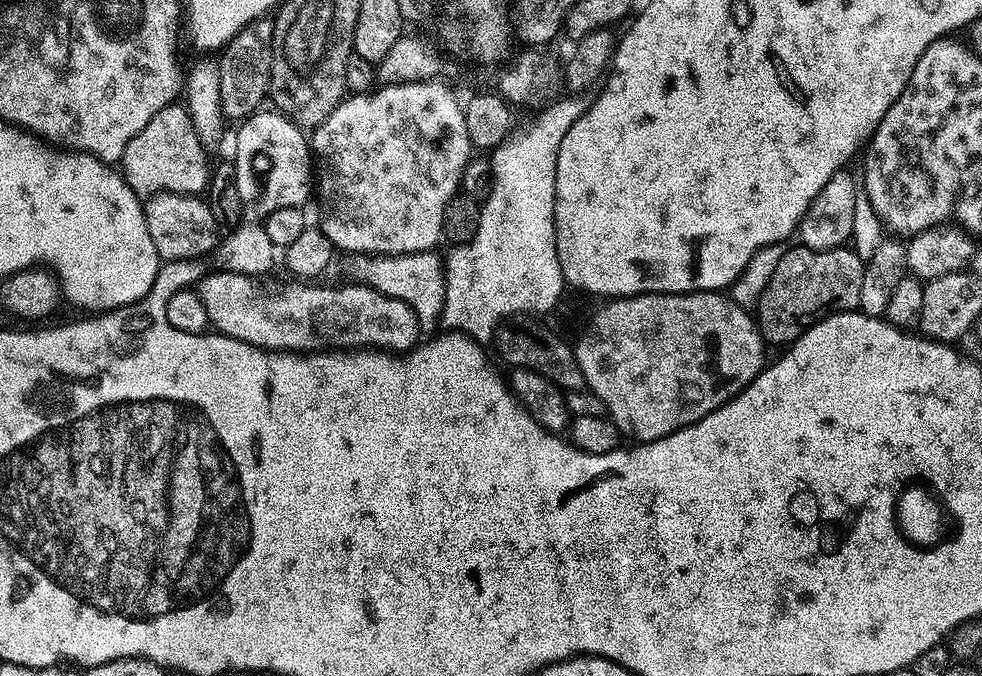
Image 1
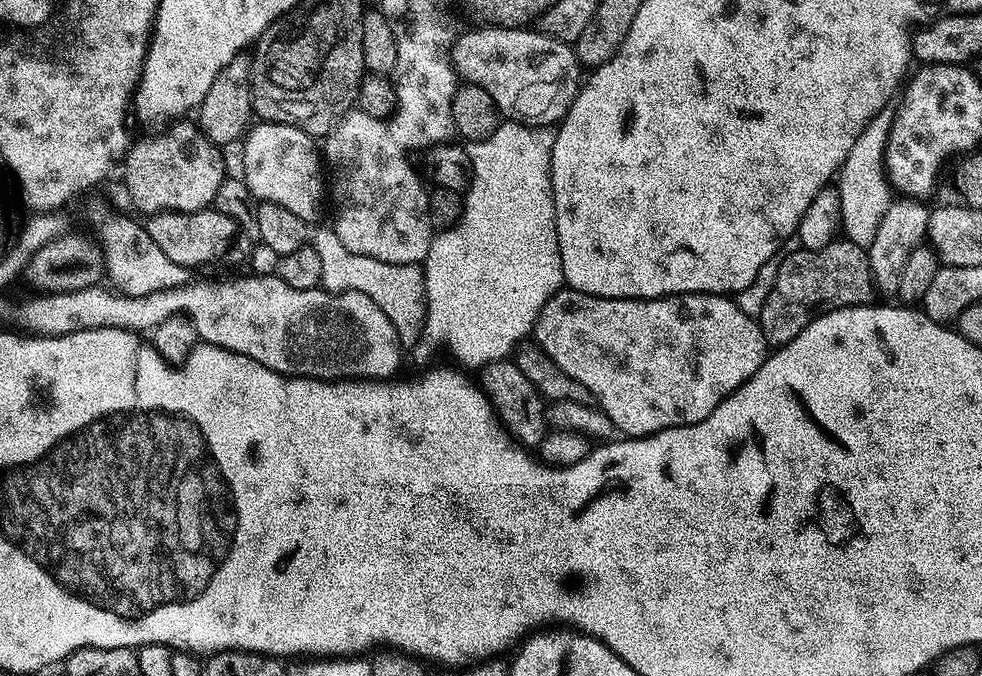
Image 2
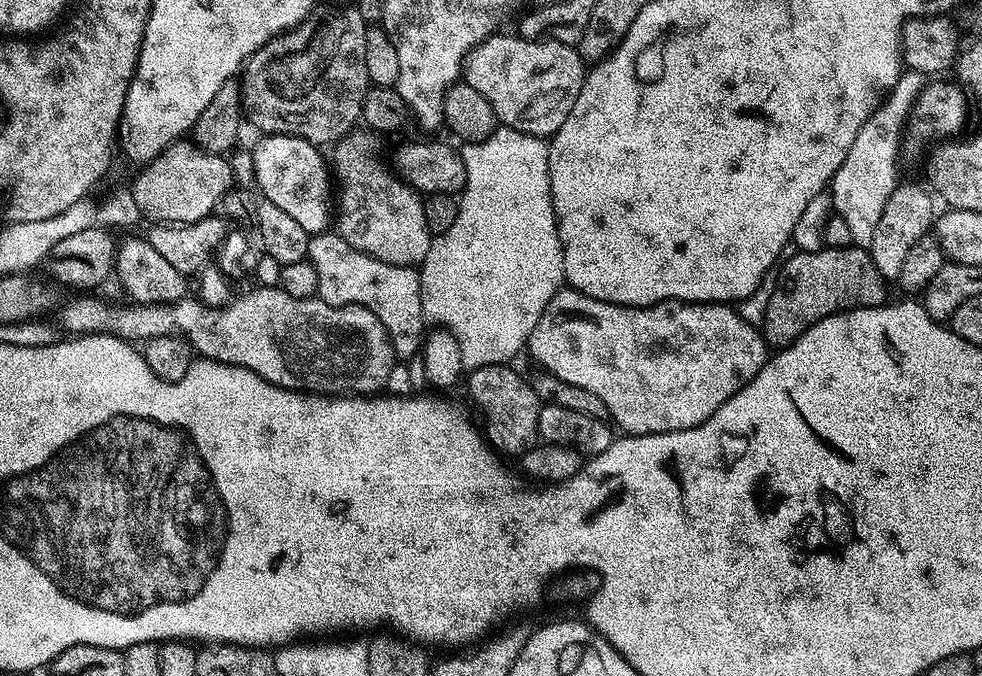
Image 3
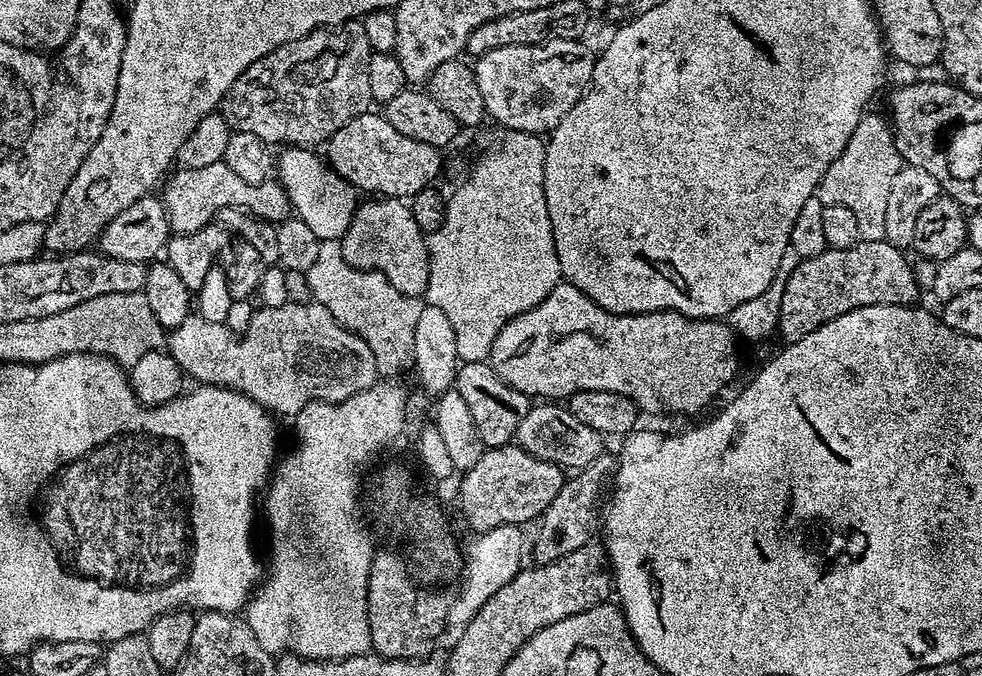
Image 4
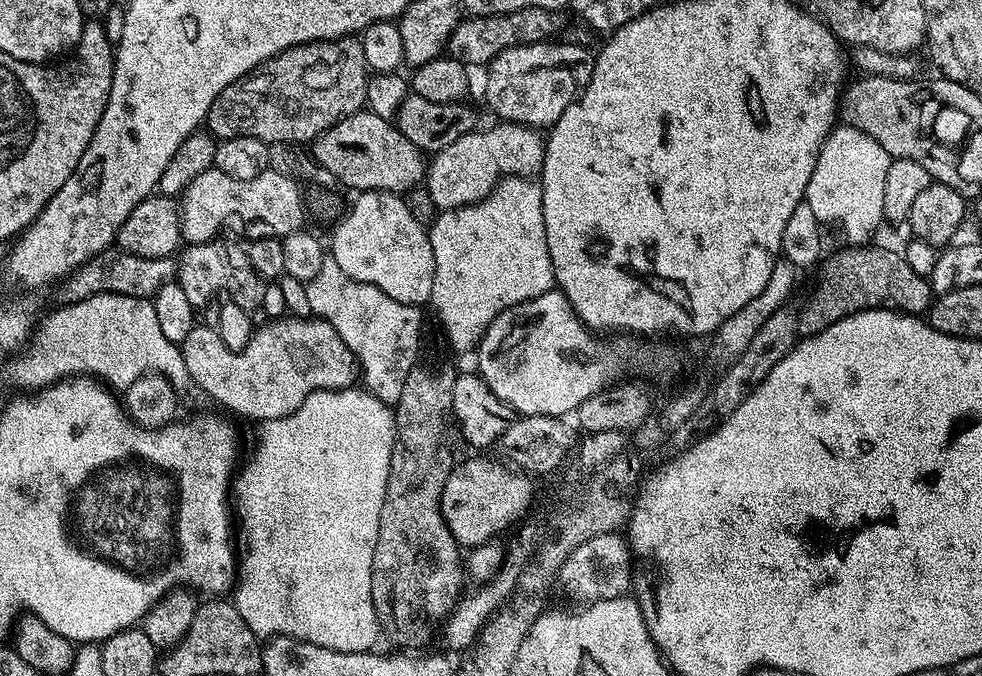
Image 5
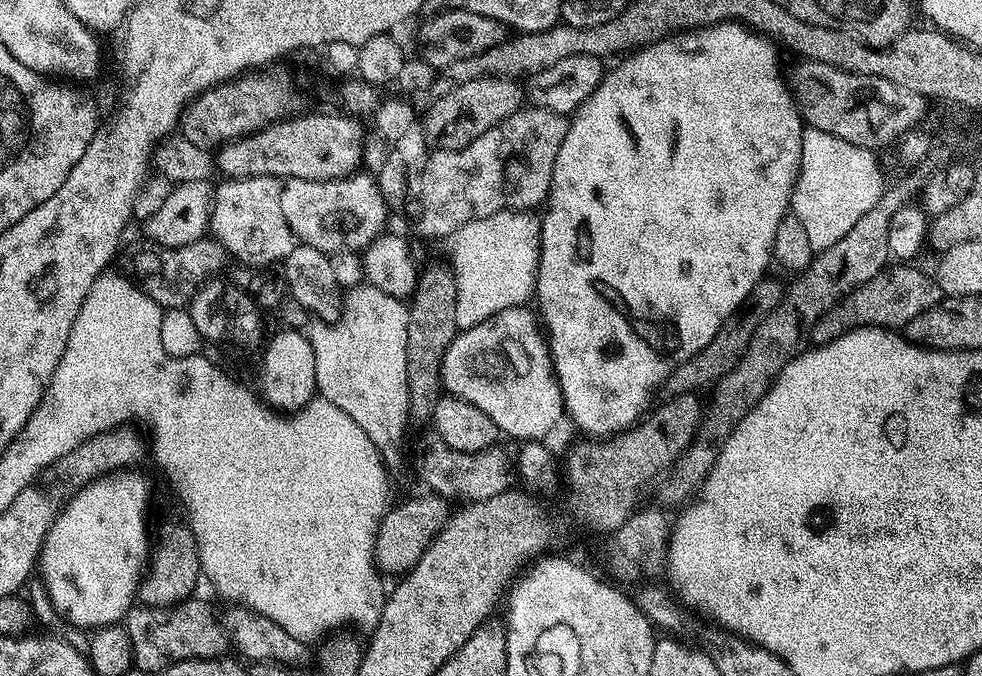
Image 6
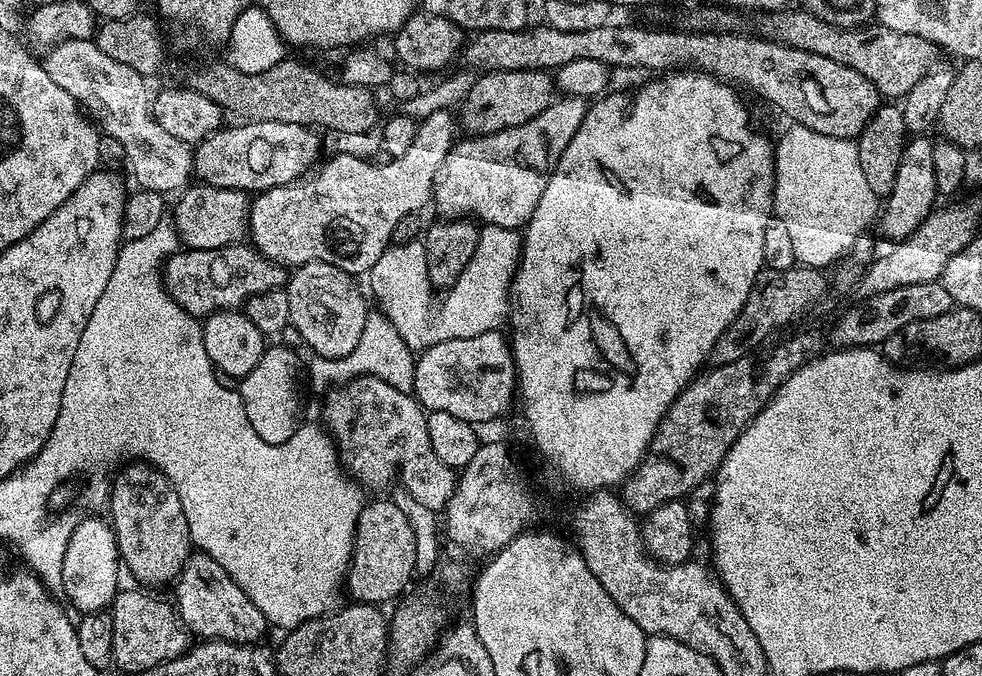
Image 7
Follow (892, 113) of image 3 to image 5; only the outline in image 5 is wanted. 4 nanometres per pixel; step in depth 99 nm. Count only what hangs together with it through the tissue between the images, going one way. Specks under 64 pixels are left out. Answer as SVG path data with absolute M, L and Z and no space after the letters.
M839 126L824 140L812 164L810 182L806 186L806 203L821 225L833 224L844 231L847 243L863 245L872 231L885 219L883 195L886 174L893 157L874 138L847 126Z

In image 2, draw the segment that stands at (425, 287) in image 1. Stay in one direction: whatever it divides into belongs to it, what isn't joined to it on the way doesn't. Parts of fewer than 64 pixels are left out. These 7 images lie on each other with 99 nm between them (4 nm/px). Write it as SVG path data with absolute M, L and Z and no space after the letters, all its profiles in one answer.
M330 226L315 229L314 245L322 262L320 283L330 292L366 294L394 322L401 345L414 346L424 333L428 300L424 296L424 269L420 264L391 264L366 254L354 254L342 246L338 234Z

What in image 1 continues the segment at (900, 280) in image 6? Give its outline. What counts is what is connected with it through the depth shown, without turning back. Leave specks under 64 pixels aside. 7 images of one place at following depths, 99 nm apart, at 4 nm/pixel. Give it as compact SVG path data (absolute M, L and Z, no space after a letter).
M803 246L789 247L782 254L770 286L754 309L765 345L787 346L813 324L837 312L859 309L865 261L851 247L810 250Z

